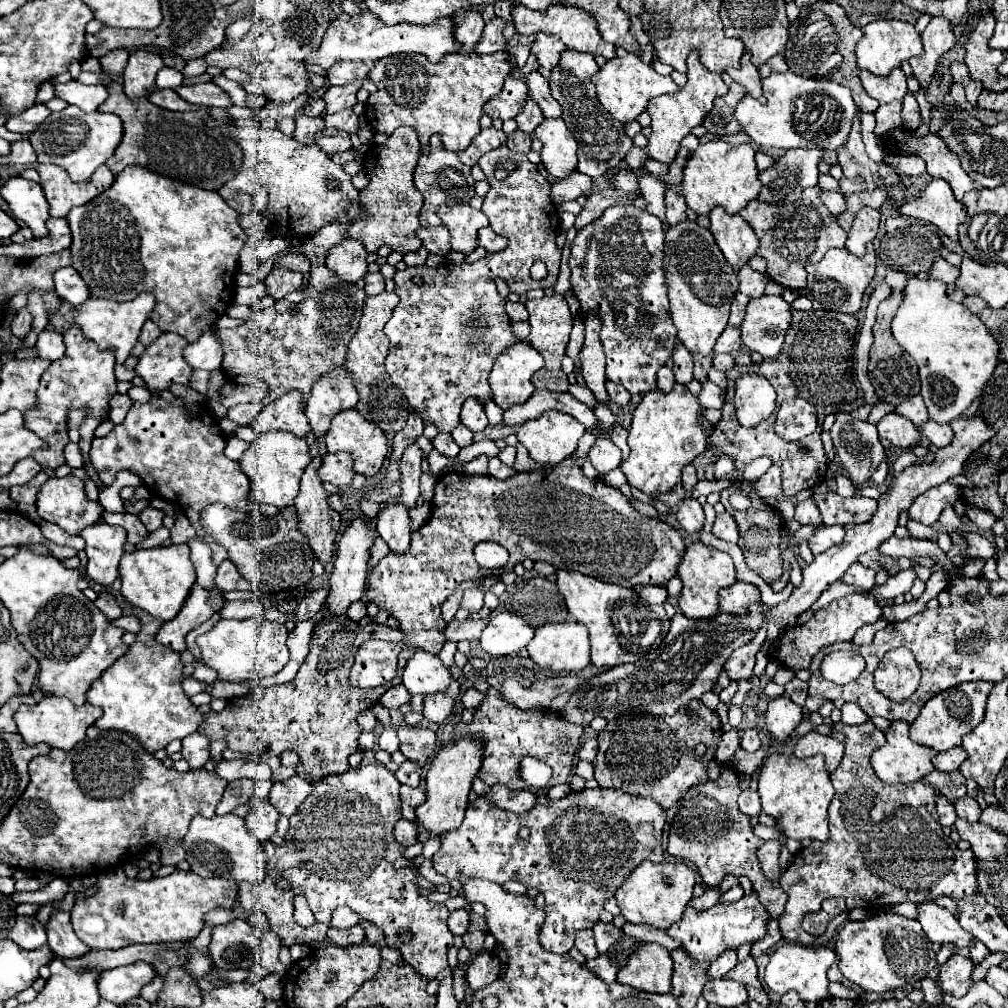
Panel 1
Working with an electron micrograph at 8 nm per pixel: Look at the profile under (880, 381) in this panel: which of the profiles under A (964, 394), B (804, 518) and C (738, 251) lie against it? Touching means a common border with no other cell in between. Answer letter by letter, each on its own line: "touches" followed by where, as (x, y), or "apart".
A: touches (901, 346)
B: apart
C: apart

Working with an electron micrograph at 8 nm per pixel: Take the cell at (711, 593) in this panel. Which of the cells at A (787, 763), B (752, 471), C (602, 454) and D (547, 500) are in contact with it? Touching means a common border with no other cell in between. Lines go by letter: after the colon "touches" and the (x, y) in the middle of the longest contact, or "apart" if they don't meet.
A: apart
B: apart
C: apart
D: touches (680, 559)

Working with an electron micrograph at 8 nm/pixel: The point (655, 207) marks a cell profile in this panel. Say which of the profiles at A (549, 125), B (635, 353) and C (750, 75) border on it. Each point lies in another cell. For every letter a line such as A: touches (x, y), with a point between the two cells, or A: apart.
A: apart
B: touches (656, 217)
C: apart

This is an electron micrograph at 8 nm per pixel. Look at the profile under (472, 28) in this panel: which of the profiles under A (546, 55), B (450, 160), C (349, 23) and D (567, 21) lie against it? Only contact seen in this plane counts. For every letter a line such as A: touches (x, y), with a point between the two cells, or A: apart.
A: apart
B: apart
C: touches (454, 34)
D: apart

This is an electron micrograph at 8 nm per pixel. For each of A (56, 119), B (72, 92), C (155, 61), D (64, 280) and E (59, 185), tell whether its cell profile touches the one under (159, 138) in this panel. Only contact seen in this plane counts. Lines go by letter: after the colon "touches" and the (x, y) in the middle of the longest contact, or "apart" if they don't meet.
A: touches (121, 130)
B: touches (105, 100)
C: touches (130, 97)
D: apart
E: touches (109, 169)

